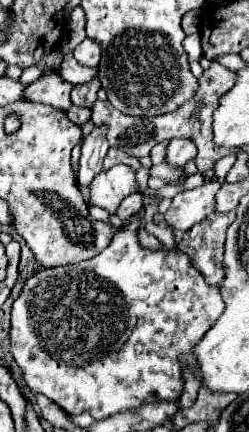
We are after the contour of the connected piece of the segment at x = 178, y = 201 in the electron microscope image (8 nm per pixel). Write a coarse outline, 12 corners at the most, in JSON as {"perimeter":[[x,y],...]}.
{"perimeter":[[217,181],[179,191],[165,223],[187,231],[213,213]]}

